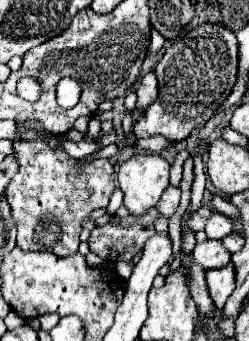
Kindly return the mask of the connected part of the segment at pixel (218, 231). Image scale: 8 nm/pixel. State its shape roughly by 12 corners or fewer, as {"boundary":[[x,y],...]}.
{"boundary":[[213,212],[207,220],[207,238],[225,238],[233,232],[231,218]]}

